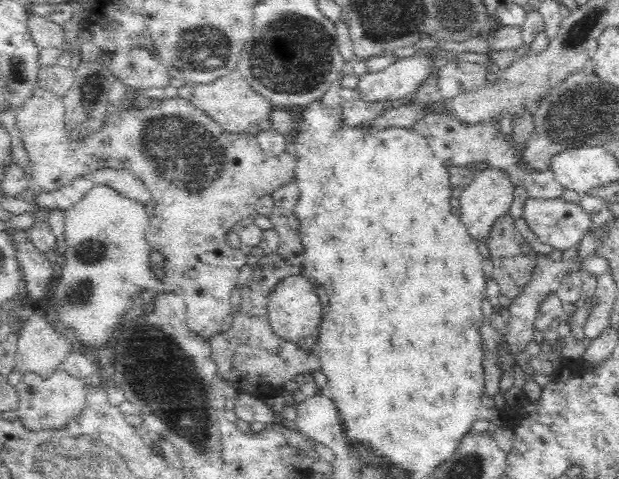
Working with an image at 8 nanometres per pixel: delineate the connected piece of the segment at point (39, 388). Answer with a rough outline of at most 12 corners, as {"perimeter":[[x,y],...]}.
{"perimeter":[[61,369],[26,373],[18,418],[31,431],[61,429],[87,405],[83,379]]}

